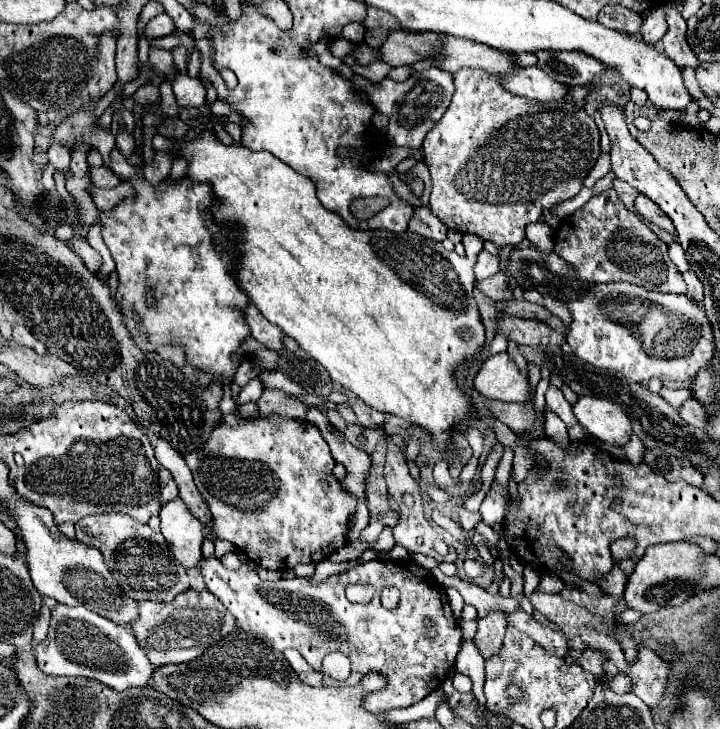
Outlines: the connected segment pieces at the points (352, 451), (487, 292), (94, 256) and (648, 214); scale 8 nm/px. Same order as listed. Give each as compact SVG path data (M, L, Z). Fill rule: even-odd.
M310 408L306 420L308 420L310 424L314 424L314 426L322 432L322 438L328 442L334 460L346 468L346 476L344 476L344 480L342 480L340 484L342 484L342 488L356 500L356 514L350 518L348 540L358 540L358 538L360 538L360 532L368 526L368 508L366 508L366 484L368 484L368 482L366 482L366 480L368 480L368 472L370 472L370 466L372 466L372 460L370 460L370 456L368 456L366 452L354 448L354 446L328 422L328 418L326 418L326 414L324 414L322 410Z
M498 272L498 274L474 284L476 290L480 290L484 296L488 296L494 302L498 302L498 300L512 300L512 290L508 290L504 286L506 286L504 272Z
M76 236L76 238L72 238L72 240L68 240L68 244L76 250L76 254L84 260L84 264L88 266L88 270L90 272L98 272L100 270L100 266L102 266L102 258L100 258L100 254L84 240L84 238L80 238L80 236Z
M638 194L634 200L634 208L638 214L642 214L648 222L656 224L658 228L670 232L672 236L676 236L676 230L672 228L672 220L668 220L668 216L664 216L664 212L660 212L660 208L656 208L656 204L652 204L652 200L648 200L646 196Z

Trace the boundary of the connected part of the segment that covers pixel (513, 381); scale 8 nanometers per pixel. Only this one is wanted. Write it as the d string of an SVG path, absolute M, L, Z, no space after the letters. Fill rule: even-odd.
M506 352L484 362L474 376L474 388L486 398L502 402L524 402L528 398L528 378L518 372Z

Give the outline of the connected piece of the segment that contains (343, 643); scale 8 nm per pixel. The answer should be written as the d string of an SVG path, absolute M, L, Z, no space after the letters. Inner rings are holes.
M214 556L202 558L198 568L206 588L236 618L242 632L260 638L280 652L284 652L284 648L298 650L318 672L322 670L322 658L328 652L346 652L352 662L352 674L342 682L344 686L360 684L370 672L382 674L386 678L386 688L364 696L362 706L368 712L408 708L438 690L450 666L454 666L462 644L462 632L452 616L446 592L436 584L428 570L416 566L412 560L370 560L348 572L330 576L320 586L308 584L306 578L264 582L250 566L244 564L240 570L228 570ZM348 584L374 586L376 594L368 604L352 604L344 596ZM384 586L396 586L400 590L400 604L394 610L386 610L380 604L380 590ZM424 618L436 622L438 636L434 640L424 636Z

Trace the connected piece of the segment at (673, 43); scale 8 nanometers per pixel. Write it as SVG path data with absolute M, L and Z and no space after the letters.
M670 2L666 4L666 22L668 22L668 32L662 38L662 48L664 52L680 66L680 68L694 68L700 66L700 60L696 60L696 54L686 42L686 20L678 12L676 4Z

